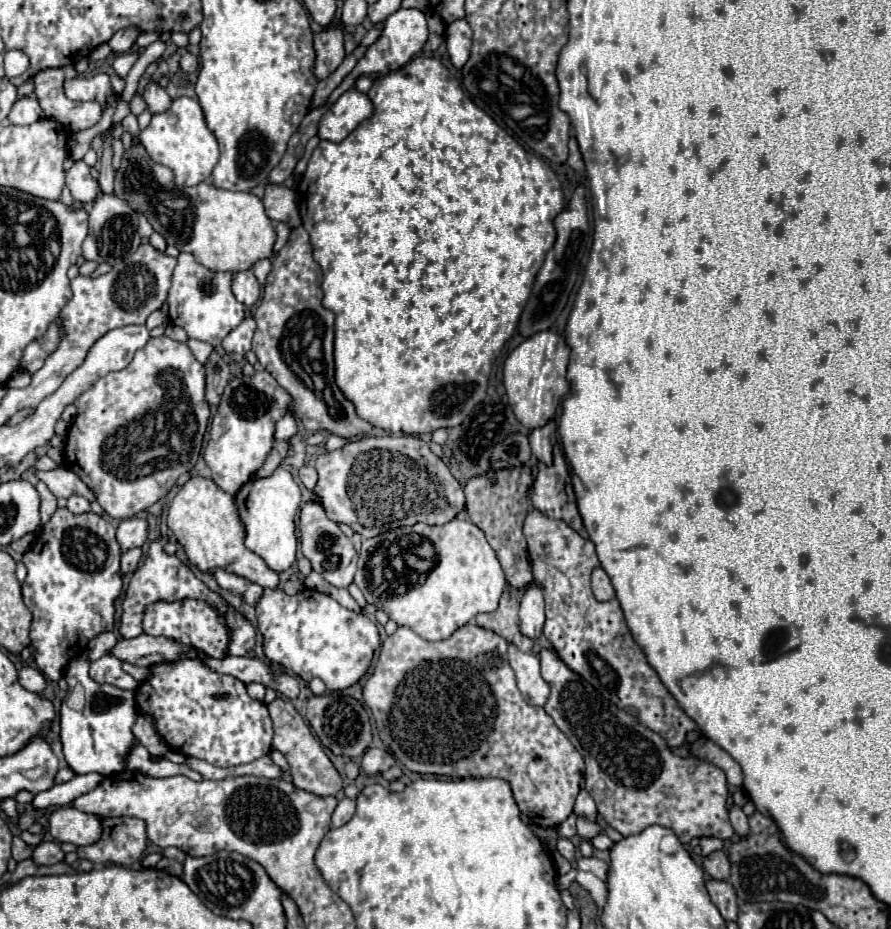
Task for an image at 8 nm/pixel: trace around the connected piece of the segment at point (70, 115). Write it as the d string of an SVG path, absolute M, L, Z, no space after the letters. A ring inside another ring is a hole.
M74 65L57 70L41 70L35 74L35 96L43 106L47 118L71 128L73 132L91 128L101 118L101 106L97 102L75 102L63 92L63 80L76 77Z

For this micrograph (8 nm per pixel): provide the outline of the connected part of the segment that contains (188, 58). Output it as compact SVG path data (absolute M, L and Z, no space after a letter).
M187 52L187 54L181 56L179 66L181 66L183 72L189 72L189 74L191 74L191 72L195 72L195 70L199 68L199 60L197 60L197 56L193 56L191 52Z

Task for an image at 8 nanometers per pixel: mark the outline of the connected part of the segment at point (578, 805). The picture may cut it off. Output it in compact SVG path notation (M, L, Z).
M581 788L577 800L575 800L575 806L573 806L573 812L575 816L585 816L589 820L595 822L595 816L597 816L597 806L593 802L593 798L589 796L589 792L585 788Z

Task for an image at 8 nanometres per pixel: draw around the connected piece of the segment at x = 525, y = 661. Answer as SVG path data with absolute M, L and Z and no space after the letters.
M509 644L507 654L511 658L511 668L515 672L521 696L533 706L545 706L549 698L549 684L541 678L539 658L531 652L517 650L517 646L513 644Z

